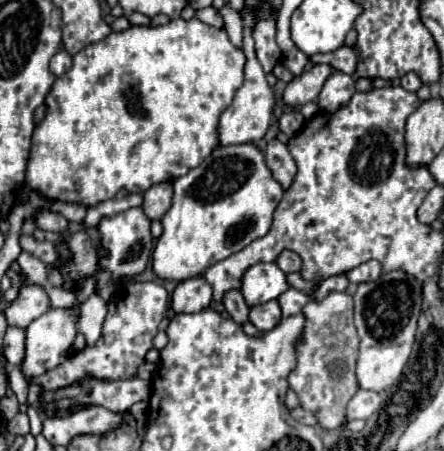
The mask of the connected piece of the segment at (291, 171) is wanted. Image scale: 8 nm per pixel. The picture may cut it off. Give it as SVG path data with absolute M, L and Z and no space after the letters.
M271 139L265 147L265 161L271 169L273 177L283 185L283 189L289 189L293 185L293 179L297 175L297 165L287 149L279 139Z

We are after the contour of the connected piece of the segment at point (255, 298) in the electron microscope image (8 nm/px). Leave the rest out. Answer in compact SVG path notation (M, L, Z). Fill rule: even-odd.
M257 263L249 267L241 285L241 293L249 307L277 299L287 289L287 277L277 263Z

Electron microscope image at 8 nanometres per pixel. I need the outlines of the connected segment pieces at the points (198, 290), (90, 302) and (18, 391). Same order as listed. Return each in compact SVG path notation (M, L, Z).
M193 277L181 281L181 285L175 287L171 297L171 307L175 313L199 313L211 305L213 289L203 277Z
M91 295L81 305L81 319L79 319L79 331L85 335L87 343L93 345L101 337L101 327L107 315L107 301L99 295Z
M14 368L8 373L9 386L16 395L18 402L27 402L29 381L22 375L20 368Z

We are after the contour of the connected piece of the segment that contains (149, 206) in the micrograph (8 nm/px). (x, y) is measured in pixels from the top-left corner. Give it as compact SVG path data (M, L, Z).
M159 183L155 187L151 187L149 191L143 193L143 211L149 219L161 221L163 215L169 211L169 207L173 205L173 187L171 183Z

